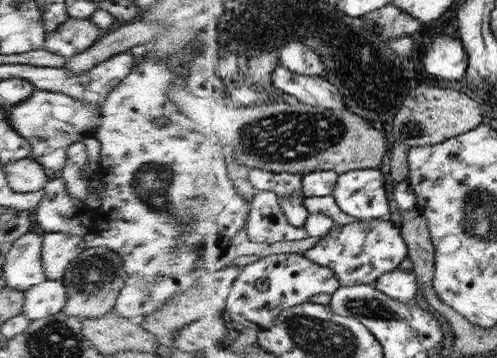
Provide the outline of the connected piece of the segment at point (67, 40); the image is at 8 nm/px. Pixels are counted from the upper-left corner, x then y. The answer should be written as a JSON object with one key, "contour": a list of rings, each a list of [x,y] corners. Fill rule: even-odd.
{"contour":[[[69,17],[54,34],[47,35],[41,48],[56,55],[72,57],[86,51],[101,37],[101,30],[91,22],[91,18]]]}

